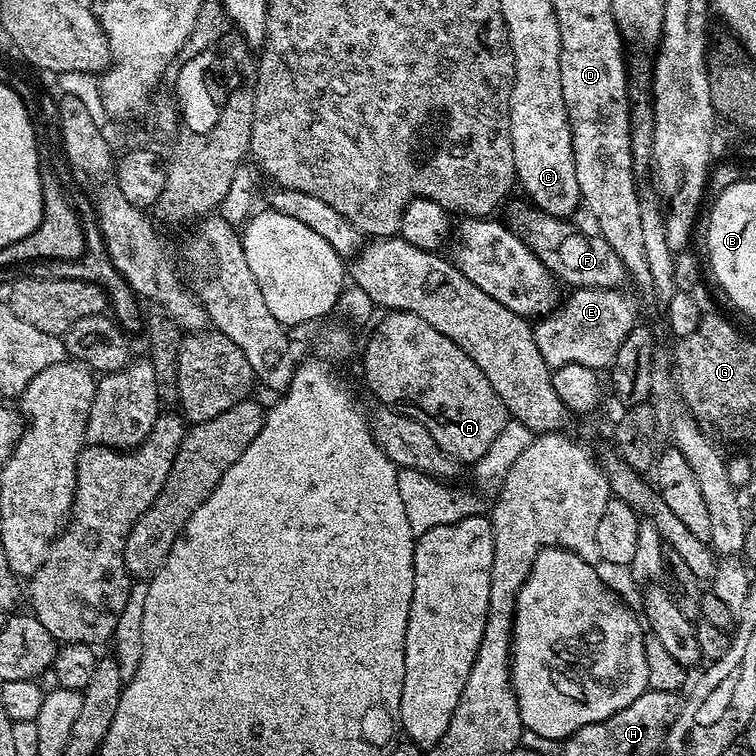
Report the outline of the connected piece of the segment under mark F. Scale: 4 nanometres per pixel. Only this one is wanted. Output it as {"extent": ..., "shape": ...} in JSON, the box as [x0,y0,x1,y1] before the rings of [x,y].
{"extent":[510,206,626,289],"shape":[[[535,206],[527,207],[513,210],[510,227],[516,235],[523,238],[528,249],[543,262],[546,270],[550,270],[561,285],[570,284],[573,289],[619,289],[624,284],[622,282],[626,280],[626,271],[623,260],[601,235],[583,236],[580,232],[572,232],[571,226],[561,217],[541,212]]]}

